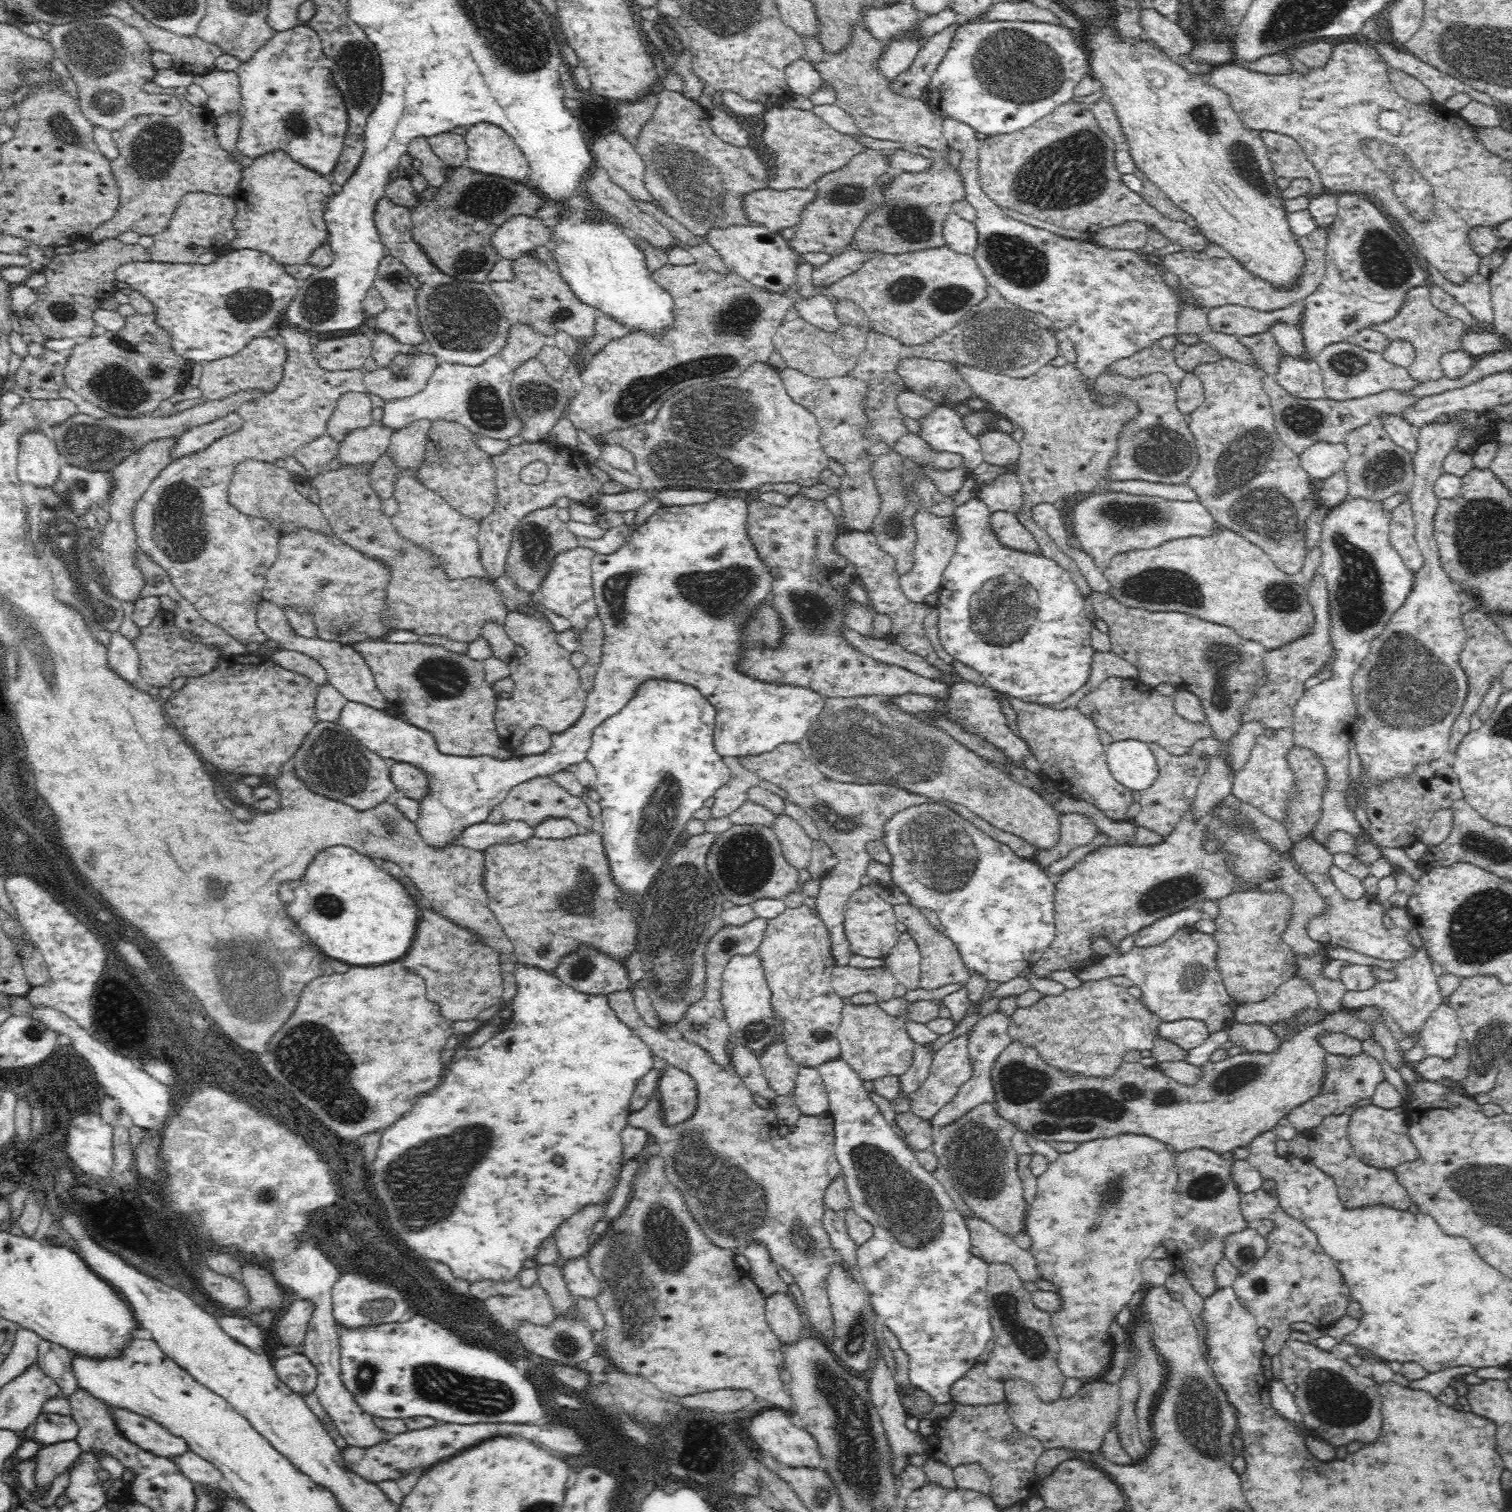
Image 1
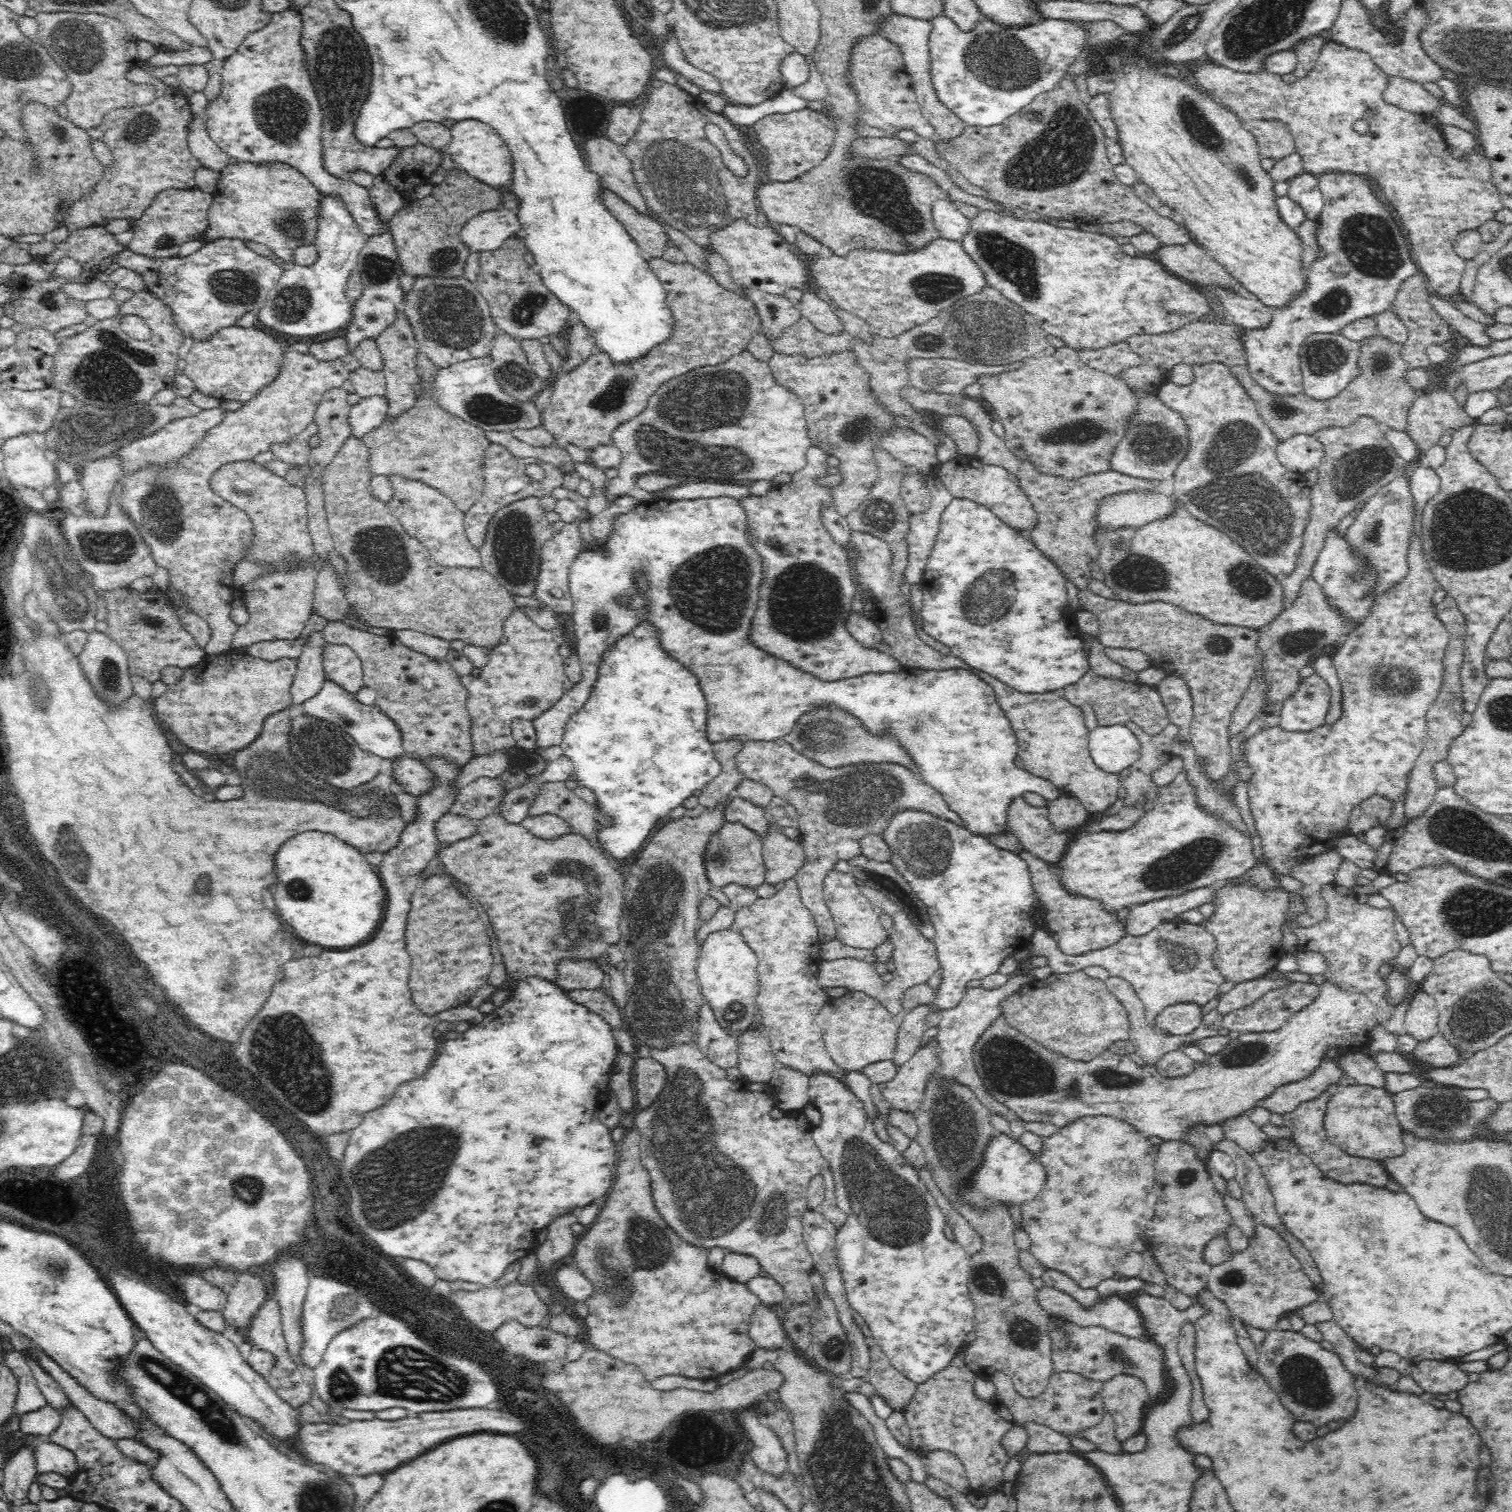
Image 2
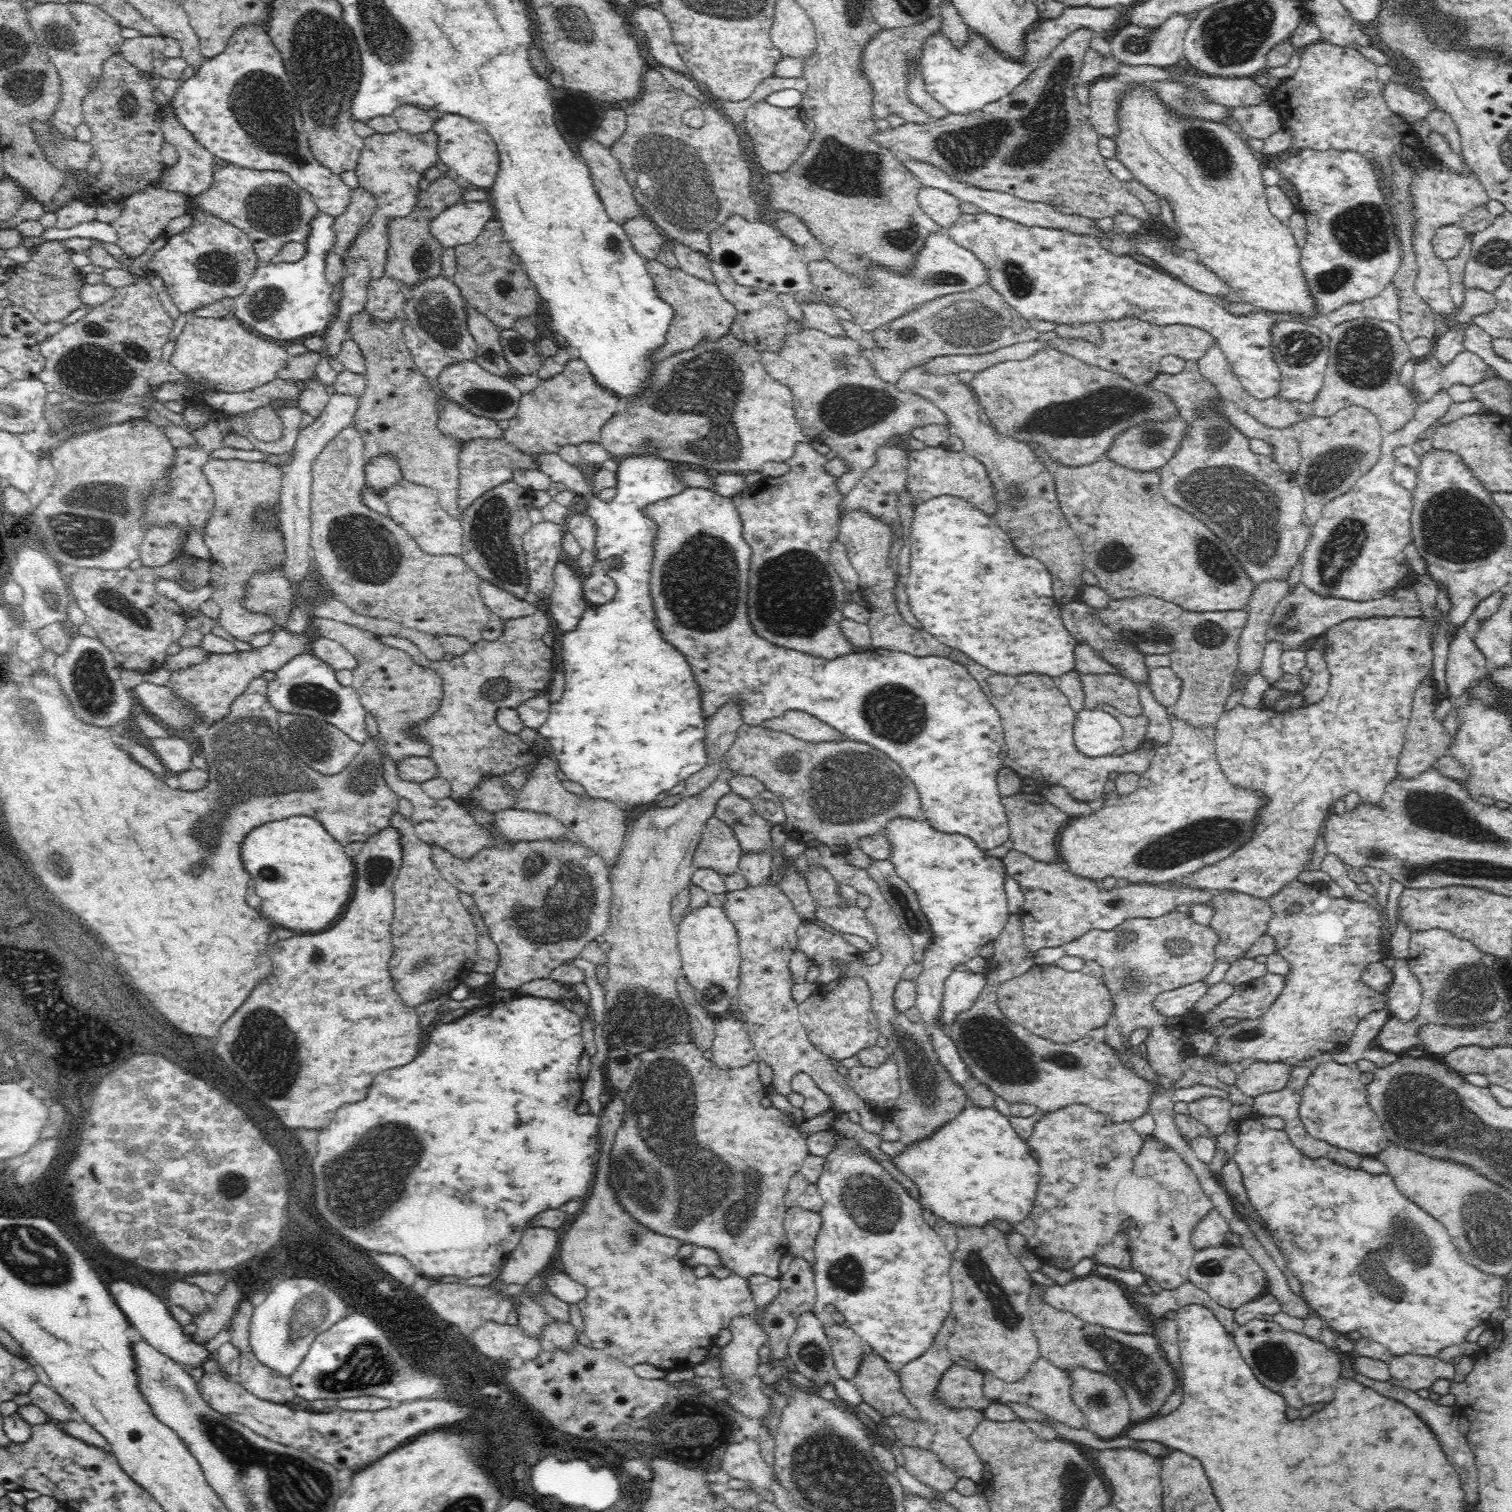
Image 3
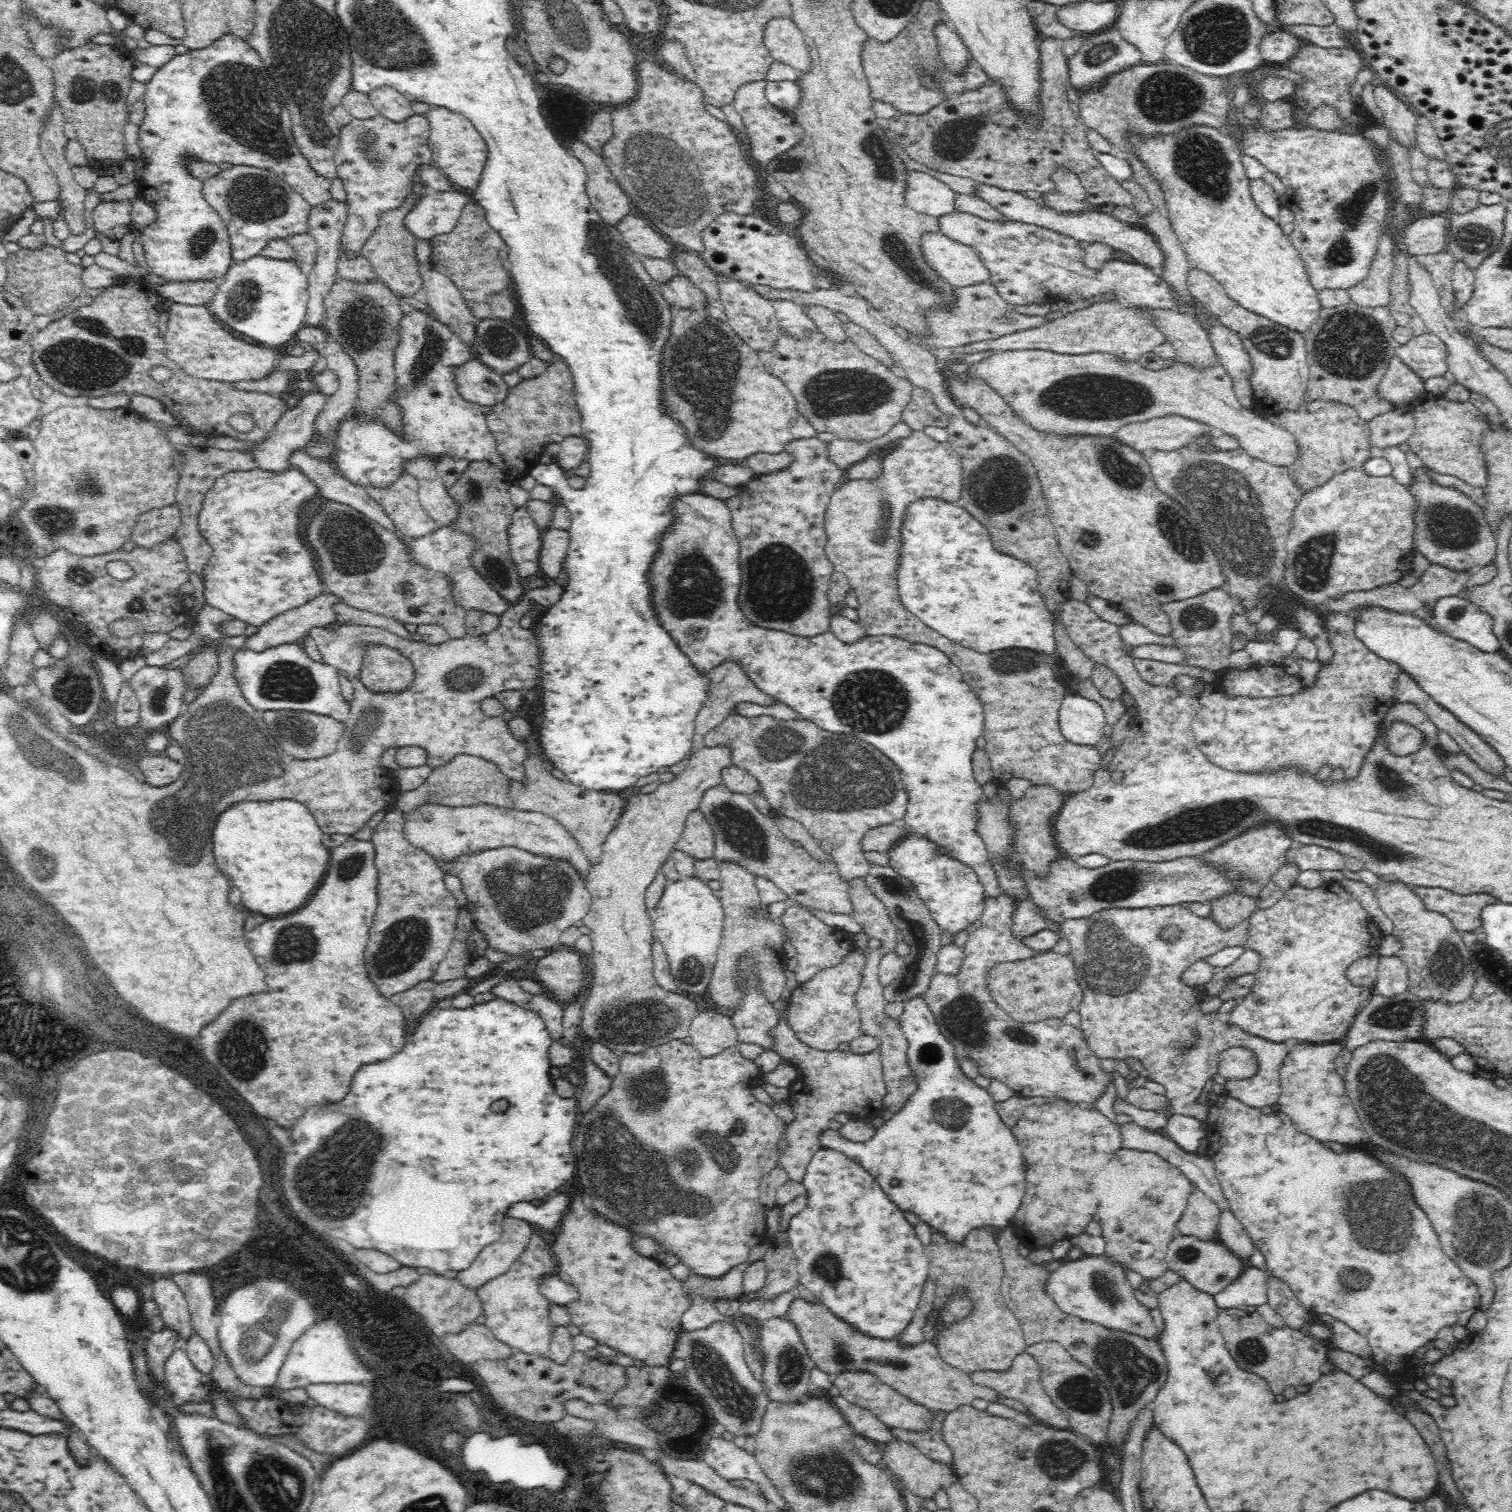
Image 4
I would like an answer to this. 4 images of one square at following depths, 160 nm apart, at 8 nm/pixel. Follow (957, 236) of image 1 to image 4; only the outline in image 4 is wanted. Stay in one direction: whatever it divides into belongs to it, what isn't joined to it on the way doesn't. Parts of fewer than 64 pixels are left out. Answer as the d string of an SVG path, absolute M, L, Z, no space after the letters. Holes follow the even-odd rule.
M922 170L906 171L906 205L915 212L939 217L956 212L955 192Z

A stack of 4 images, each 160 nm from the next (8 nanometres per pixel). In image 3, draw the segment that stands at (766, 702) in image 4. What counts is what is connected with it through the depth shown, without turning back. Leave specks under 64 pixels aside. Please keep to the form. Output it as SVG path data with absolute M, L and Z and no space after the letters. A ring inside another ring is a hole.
M728 699L722 706L718 706L718 710L712 716L704 719L706 764L702 770L688 776L684 781L686 791L683 796L698 794L720 774L724 765L721 754L725 751L726 745L732 742L738 726L743 723L742 708L740 699Z

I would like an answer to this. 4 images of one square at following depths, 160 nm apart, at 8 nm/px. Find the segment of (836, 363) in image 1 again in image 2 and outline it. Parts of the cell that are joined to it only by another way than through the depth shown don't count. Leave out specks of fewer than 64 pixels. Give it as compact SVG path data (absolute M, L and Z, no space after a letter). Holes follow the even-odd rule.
M801 317L784 330L782 338L772 340L772 348L782 353L802 354L802 356L818 356L830 354L838 350L848 350L854 336L847 331L840 334L824 334L808 319Z

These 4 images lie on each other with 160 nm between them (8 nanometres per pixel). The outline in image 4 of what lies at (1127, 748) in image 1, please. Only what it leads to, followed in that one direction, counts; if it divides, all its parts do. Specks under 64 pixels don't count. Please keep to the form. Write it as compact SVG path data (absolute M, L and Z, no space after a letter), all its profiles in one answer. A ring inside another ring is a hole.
M1068 690L1059 703L1058 726L1070 742L1096 746L1109 732L1104 711L1092 699Z

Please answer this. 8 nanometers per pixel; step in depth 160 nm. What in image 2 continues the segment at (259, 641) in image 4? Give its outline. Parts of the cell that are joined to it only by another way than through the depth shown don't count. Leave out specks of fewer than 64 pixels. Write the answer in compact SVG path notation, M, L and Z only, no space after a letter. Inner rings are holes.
M247 652L208 655L204 662L186 670L176 685L167 686L164 694L152 700L154 711L186 746L214 754L231 753L244 748L244 742L256 734L268 714L294 704L289 691L296 670L294 658L266 662Z

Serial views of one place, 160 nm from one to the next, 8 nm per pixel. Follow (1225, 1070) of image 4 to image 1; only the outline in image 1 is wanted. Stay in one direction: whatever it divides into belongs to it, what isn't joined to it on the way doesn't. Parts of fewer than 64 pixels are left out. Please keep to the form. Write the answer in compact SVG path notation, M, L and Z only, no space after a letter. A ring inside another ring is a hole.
M1327 1053L1325 1065L1324 1087L1322 1090L1316 1096L1306 1099L1299 1105L1292 1107L1288 1112L1284 1112L1285 1118L1302 1135L1312 1130L1316 1124L1320 1124L1322 1116L1326 1116L1326 1114L1342 1114L1342 1112L1346 1112L1353 1106L1358 1105L1361 1100L1370 1100L1374 1085L1378 1081L1385 1080L1378 1062L1362 1053L1351 1057Z

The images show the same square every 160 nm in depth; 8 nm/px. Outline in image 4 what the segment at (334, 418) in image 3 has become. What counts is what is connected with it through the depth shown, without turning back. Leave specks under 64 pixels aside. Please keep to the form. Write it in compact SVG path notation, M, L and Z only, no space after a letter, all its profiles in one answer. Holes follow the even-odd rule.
M318 392L306 393L302 396L294 408L286 409L275 422L274 430L264 439L256 448L250 450L251 456L256 464L264 469L276 469L278 467L288 466L290 463L290 451L298 447L306 448L314 436L315 428L313 425L317 412L321 406L326 403L325 395Z

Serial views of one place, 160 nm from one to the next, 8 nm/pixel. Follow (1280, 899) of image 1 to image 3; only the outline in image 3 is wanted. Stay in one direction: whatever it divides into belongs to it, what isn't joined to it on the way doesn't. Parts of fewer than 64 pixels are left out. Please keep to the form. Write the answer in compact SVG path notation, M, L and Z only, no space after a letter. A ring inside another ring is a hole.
M1226 891L1208 902L1214 910L1210 926L1220 938L1216 945L1216 958L1220 962L1237 962L1244 958L1243 950L1265 934L1267 920L1272 916L1267 899L1256 898L1236 891Z

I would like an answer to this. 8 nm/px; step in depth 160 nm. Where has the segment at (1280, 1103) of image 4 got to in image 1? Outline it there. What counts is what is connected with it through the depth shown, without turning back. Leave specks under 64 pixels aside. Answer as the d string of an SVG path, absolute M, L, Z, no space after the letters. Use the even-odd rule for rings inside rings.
M1374 1103L1360 1104L1351 1108L1346 1126L1346 1137L1354 1155L1369 1166L1390 1169L1408 1161L1414 1161L1419 1154L1408 1135L1409 1121L1403 1105L1382 1107Z

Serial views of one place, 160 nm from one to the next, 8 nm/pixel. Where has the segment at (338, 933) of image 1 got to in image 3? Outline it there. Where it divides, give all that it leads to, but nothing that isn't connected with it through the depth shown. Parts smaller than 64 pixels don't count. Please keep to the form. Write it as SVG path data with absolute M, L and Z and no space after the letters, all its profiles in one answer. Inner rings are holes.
M288 815L270 819L244 830L244 838L238 844L238 856L244 872L250 876L254 894L260 896L259 914L273 921L276 926L296 931L317 931L327 927L341 912L351 893L353 864L338 842L312 815Z

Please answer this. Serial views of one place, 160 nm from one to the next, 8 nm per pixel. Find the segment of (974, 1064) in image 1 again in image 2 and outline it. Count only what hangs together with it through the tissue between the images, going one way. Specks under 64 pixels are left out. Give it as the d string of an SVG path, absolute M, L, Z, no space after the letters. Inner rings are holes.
M1012 973L1006 976L1006 982L1000 984L998 988L982 988L980 986L965 986L962 998L952 1007L939 1011L940 1020L936 1027L930 1031L932 1041L938 1043L940 1060L942 1067L940 1072L944 1077L954 1079L966 1086L980 1099L980 1102L990 1113L1003 1117L1007 1122L1014 1121L1011 1110L999 1100L996 1100L984 1086L980 1075L976 1072L974 1061L972 1060L973 1044L977 1036L991 1023L991 1020L1000 1014L1000 1004L1002 999L1014 994L1021 986L1030 983L1028 975L1018 976Z

